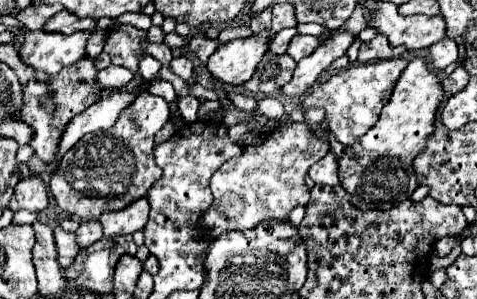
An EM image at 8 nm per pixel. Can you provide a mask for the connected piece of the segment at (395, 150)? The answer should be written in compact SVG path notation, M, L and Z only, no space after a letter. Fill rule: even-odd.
M413 59L401 73L397 85L391 93L391 99L387 101L387 105L381 111L379 121L363 137L359 137L355 143L345 147L343 155L337 161L337 165L339 165L337 169L343 177L341 187L351 195L353 207L357 207L361 211L391 209L393 205L399 205L413 195L413 191L419 187L415 171L413 171L413 159L423 153L427 137L435 131L435 113L439 109L441 99L443 99L443 91L441 91L441 81L437 79L437 75L427 67L427 63L423 59Z

